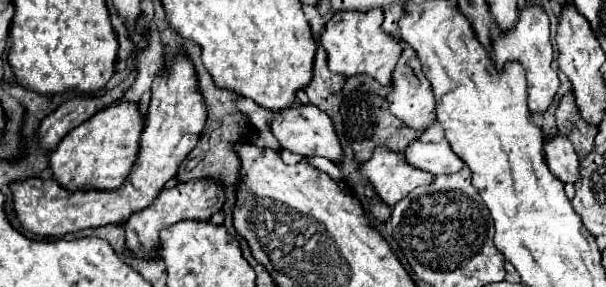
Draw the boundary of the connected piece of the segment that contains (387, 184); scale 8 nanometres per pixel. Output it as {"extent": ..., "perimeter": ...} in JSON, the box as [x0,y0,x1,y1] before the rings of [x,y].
{"extent":[359,146,433,206],"perimeter":[[[379,146],[379,150],[373,152],[373,158],[361,164],[359,174],[387,206],[397,204],[413,188],[433,182],[431,174],[407,166],[403,154],[391,154],[385,146]]]}

